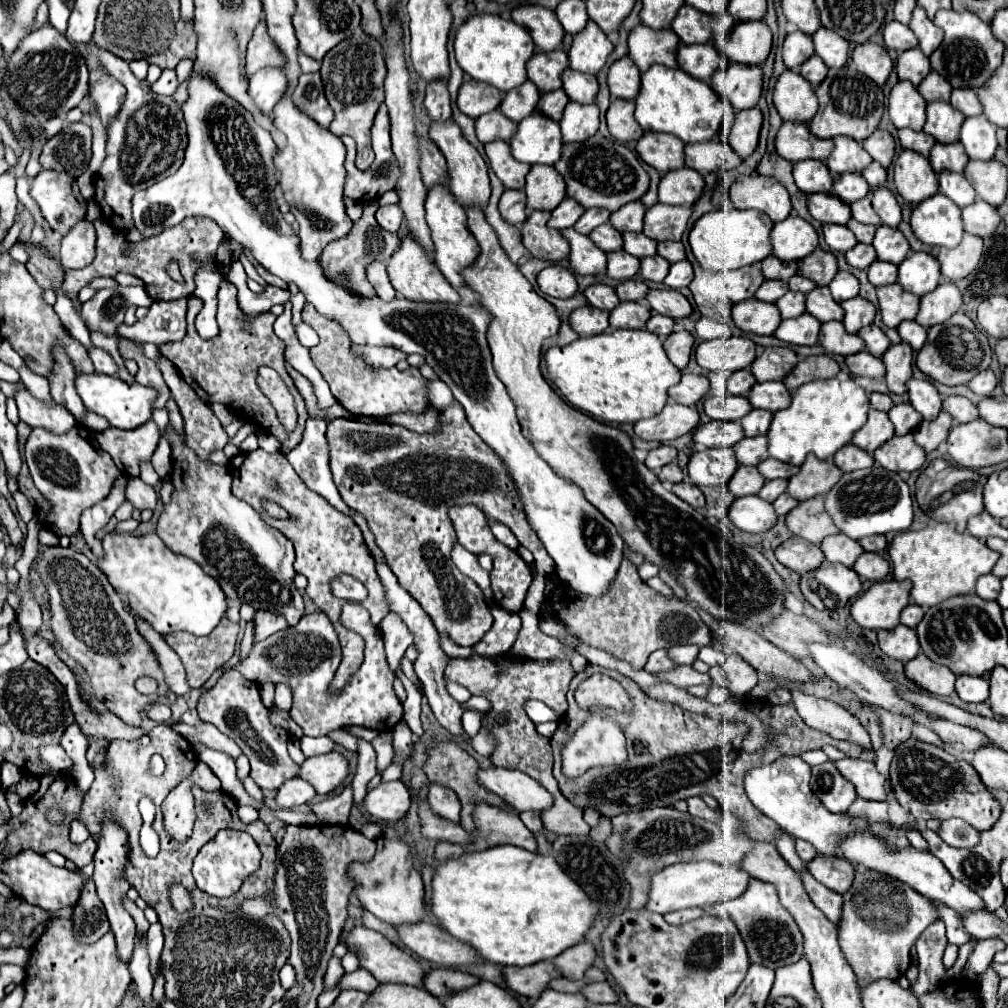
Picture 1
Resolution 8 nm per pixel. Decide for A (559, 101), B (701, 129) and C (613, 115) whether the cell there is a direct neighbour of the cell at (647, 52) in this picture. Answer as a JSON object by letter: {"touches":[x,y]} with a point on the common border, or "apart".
{"A":"apart","B":{"touches":[661,64]},"C":"apart"}

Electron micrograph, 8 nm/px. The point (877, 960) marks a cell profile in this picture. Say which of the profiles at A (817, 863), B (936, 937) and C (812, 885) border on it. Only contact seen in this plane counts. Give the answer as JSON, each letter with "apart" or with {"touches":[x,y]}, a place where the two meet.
{"A":{"touches":[850,884]},"B":{"touches":[925,929]},"C":{"touches":[841,909]}}

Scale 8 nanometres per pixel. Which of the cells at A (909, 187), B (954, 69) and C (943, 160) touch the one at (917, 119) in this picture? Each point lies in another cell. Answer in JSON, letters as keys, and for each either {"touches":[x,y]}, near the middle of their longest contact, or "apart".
{"A":"apart","B":"apart","C":"apart"}

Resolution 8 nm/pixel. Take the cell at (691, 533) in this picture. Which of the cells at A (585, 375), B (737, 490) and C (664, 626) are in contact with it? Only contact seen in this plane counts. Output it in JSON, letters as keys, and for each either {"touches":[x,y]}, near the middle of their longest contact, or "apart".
{"A":{"touches":[571,405]},"B":"apart","C":{"touches":[694,604]}}

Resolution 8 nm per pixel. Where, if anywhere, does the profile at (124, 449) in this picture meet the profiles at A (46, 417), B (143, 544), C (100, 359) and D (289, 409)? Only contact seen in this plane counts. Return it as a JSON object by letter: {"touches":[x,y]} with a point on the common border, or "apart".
{"A":"apart","B":"apart","C":"apart","D":"apart"}

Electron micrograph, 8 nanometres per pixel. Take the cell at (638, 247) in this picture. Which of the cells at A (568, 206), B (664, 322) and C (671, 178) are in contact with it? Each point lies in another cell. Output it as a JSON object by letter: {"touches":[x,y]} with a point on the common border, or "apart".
{"A":"apart","B":"apart","C":"apart"}

